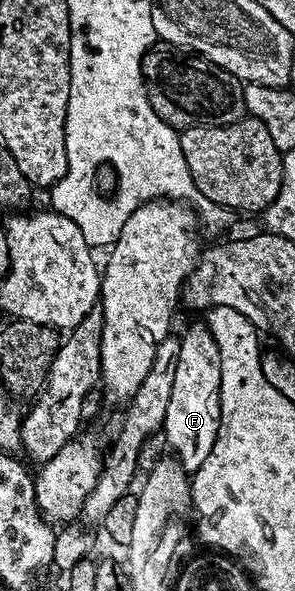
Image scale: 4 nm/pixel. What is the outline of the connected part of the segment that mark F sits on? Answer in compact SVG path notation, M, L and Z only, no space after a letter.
M200 321L181 334L173 390L162 430L167 448L171 448L169 450L189 475L202 467L217 441L221 425L220 391L221 352L207 324Z

